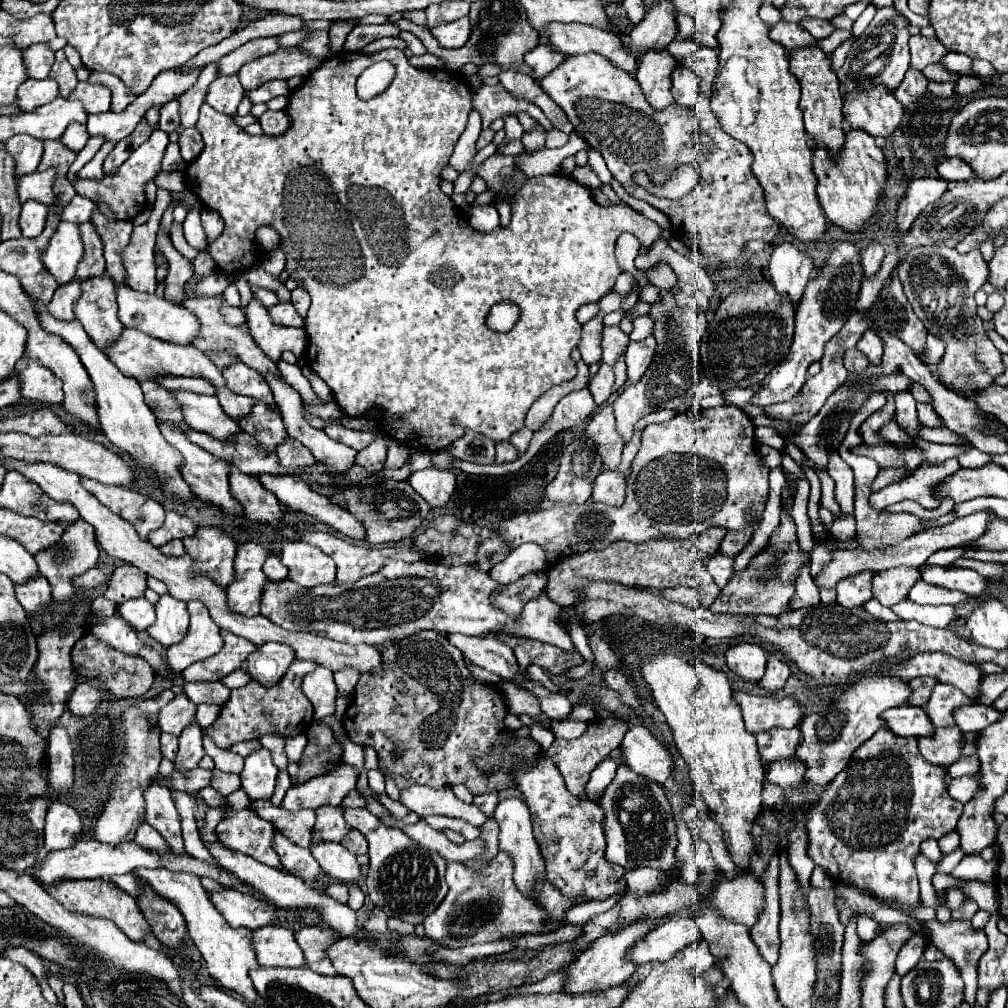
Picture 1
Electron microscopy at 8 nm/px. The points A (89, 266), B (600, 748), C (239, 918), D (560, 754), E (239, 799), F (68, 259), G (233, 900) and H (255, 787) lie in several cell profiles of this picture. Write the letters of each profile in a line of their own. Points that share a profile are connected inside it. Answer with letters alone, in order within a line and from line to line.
A
B D
C G
E
F
H

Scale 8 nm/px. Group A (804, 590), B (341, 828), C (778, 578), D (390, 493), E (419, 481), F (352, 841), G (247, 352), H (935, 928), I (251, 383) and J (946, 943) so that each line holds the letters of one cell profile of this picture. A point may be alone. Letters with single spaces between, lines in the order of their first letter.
A
B
C
D
E
F
G
H J
I

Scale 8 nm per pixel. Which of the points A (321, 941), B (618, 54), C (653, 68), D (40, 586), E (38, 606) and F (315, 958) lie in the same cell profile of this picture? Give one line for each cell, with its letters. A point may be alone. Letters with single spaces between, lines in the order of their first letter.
A F
B
C
D E

